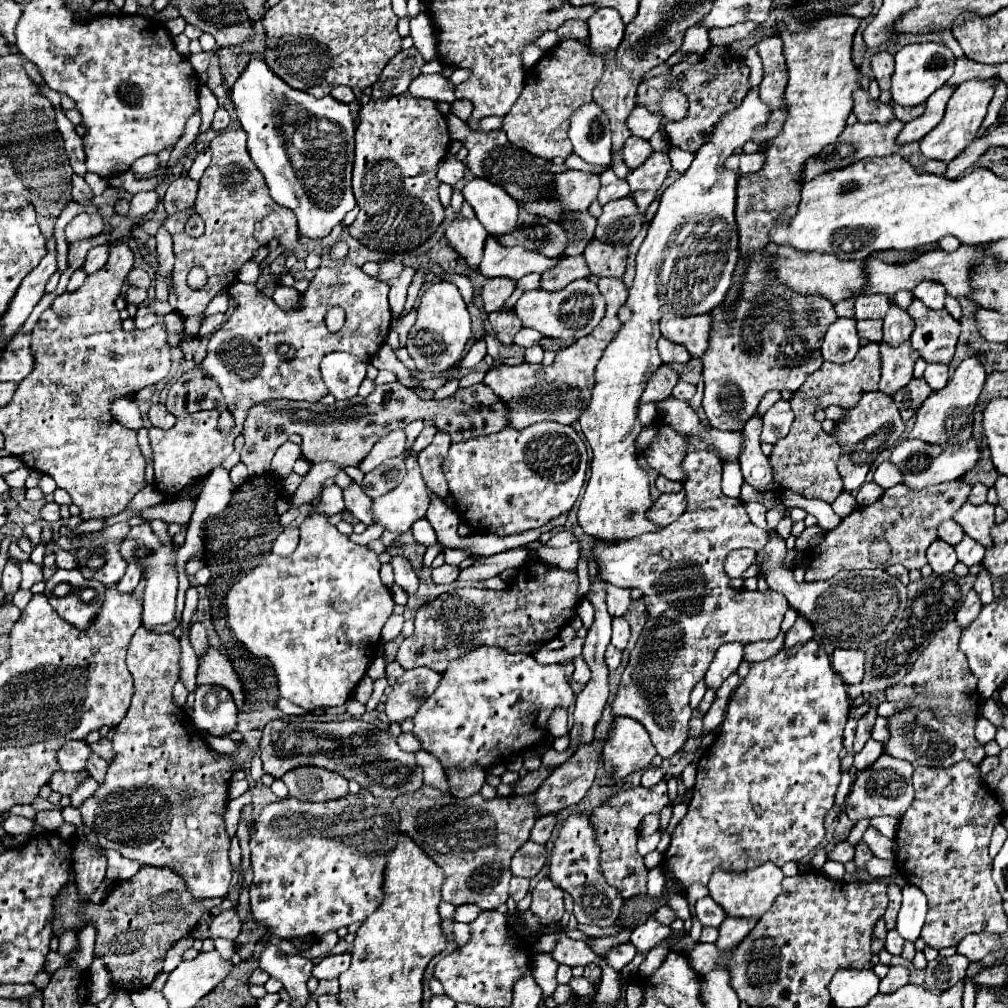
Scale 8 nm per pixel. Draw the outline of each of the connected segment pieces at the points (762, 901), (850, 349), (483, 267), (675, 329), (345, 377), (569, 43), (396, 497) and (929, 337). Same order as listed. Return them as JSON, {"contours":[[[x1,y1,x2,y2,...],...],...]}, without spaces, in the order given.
{"contours":[[[764,863,762,867,756,867,746,873,726,873,722,869,716,869,710,877,708,891,710,897,726,911,728,917,746,917,746,919,760,919,774,899,782,893,782,879,784,873,774,863]],[[844,317,828,327,828,333,822,343,822,357,824,361,832,363,848,363,858,353,858,347,860,337,856,333,856,319]],[[488,235,478,271,484,277,508,277,518,281,528,273,542,273,548,267,554,267,556,263,558,259,548,259,540,253,526,251,522,247,504,247,492,235]],[[666,313,660,321,662,335,674,343,684,345,692,357,702,357,710,345,710,331,712,331,712,315,694,315,694,317,680,317,674,313]],[[330,353,322,359,320,371,334,399,344,399,344,397,350,399,358,393,358,387,366,377,366,367,368,363,356,359,356,355]],[[576,39,560,41,556,47,544,53,544,57,528,71,526,85,510,113,502,119,502,131,508,141,528,153,552,161,554,157,566,159,572,153,572,143,568,141,570,117,576,109,586,103,592,103,592,89,604,73,608,57,614,57,616,51,592,53,590,47]],[[406,457,406,477,404,481,388,491,386,495,380,495,372,499,372,511,374,511,374,523,380,523,386,527,386,531,404,533,412,527,412,523,420,517,424,517,428,507,428,487,422,481,416,457]],[[914,299,906,311,916,323,910,337,912,347,928,363,950,363,960,335,960,323,944,309,934,311,924,307,920,299]]]}

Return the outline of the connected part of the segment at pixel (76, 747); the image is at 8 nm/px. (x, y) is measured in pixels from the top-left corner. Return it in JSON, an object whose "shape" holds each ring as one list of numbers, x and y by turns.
{"shape":[[68,741,58,753,58,765,62,771,82,771,90,755,90,747,84,741]]}

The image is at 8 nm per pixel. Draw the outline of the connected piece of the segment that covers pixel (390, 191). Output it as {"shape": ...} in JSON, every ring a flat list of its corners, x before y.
{"shape":[[410,93,396,95,384,101,370,101,360,109,360,123,356,127,356,159,354,159,354,175,352,189,358,201,360,213,354,223,348,227,350,235,364,243,370,249,378,251,408,251,420,243,424,243,436,227,444,221,444,207,438,199,436,179,438,163,446,157,450,145,450,135,446,127,444,115,438,113,436,103,432,99,414,99]]}

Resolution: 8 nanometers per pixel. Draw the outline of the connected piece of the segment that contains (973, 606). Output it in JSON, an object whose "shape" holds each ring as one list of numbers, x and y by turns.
{"shape":[[972,589,972,591,966,595,966,601,964,601,962,609,956,613,956,621,960,623,960,627,968,627,968,623,972,623,972,621,978,617,980,609,982,609,982,601,978,599,976,591]]}

